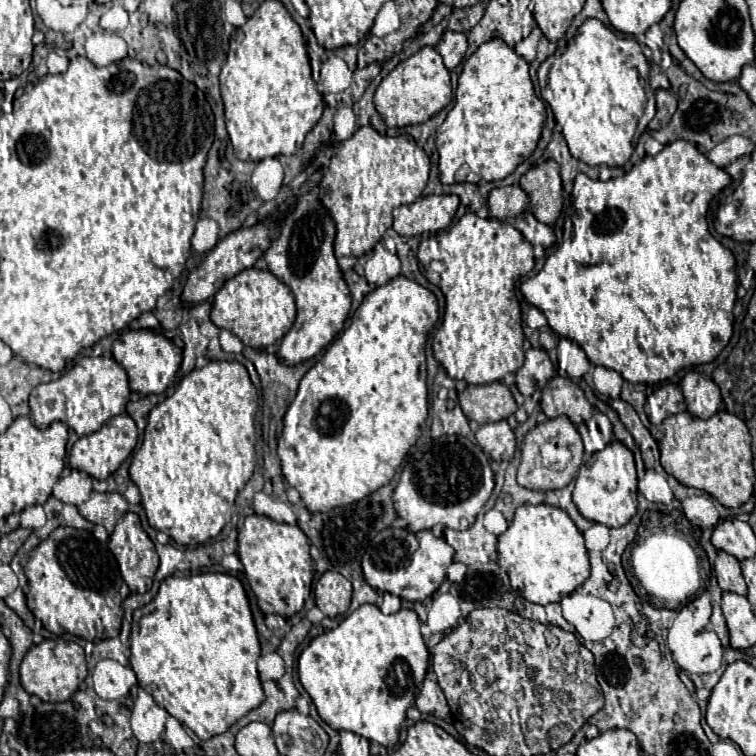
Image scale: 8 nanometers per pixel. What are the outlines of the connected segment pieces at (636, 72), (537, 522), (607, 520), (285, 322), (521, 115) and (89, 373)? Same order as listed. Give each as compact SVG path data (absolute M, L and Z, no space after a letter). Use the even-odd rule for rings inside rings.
M595 18L585 20L577 30L573 42L559 56L553 56L549 60L547 82L541 88L541 96L553 108L555 120L563 128L563 136L569 144L571 154L587 162L589 166L601 166L601 164L623 166L631 158L637 138L645 132L647 124L656 114L655 90L649 86L649 64L641 52L639 42L635 42L634 38L613 34L607 26L603 26ZM615 106L619 106L623 112L631 116L629 122L615 124L611 120L611 110Z
M549 504L519 506L507 532L498 537L497 554L499 555L497 562L509 574L513 590L533 604L547 606L551 602L561 602L563 596L571 594L577 586L581 586L589 578L589 556L583 534L577 530L577 526L567 516L567 512L563 512L557 506L549 506Z
M613 440L605 446L605 450L595 452L591 462L579 468L573 488L573 502L591 522L599 522L609 528L627 524L637 512L637 472L633 452L619 440Z
M247 268L229 278L215 294L211 320L215 326L233 332L245 346L267 348L279 342L295 322L295 298L291 288L269 270Z
M489 40L475 54L471 54L459 76L455 90L455 104L449 110L445 122L437 128L437 150L439 150L439 178L443 184L459 182L479 183L479 180L493 182L509 176L523 160L527 160L537 148L545 122L545 104L537 98L533 82L529 78L529 64L515 54L513 48L503 40Z
M97 356L97 358L81 358L67 374L49 384L39 384L31 396L31 416L37 428L47 428L51 422L59 420L71 426L79 436L97 432L103 422L109 418L123 414L129 402L131 390L127 372L113 356Z

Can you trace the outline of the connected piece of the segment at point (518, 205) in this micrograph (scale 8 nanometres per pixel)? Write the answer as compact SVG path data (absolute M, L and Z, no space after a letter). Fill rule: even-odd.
M521 186L495 188L489 194L487 206L489 206L489 214L493 218L511 222L515 216L529 210L529 196L523 192Z

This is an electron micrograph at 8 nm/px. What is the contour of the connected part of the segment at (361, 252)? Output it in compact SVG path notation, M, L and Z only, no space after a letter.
M371 126L357 128L349 140L343 140L335 148L323 180L317 186L319 200L327 206L337 226L335 256L361 258L369 254L385 230L391 228L391 212L397 206L415 202L421 196L427 178L429 156L411 136L383 136Z

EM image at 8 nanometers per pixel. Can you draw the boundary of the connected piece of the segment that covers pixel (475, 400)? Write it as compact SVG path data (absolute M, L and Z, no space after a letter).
M491 382L481 386L469 384L459 394L459 404L463 414L477 424L505 420L517 410L517 402L503 382Z

